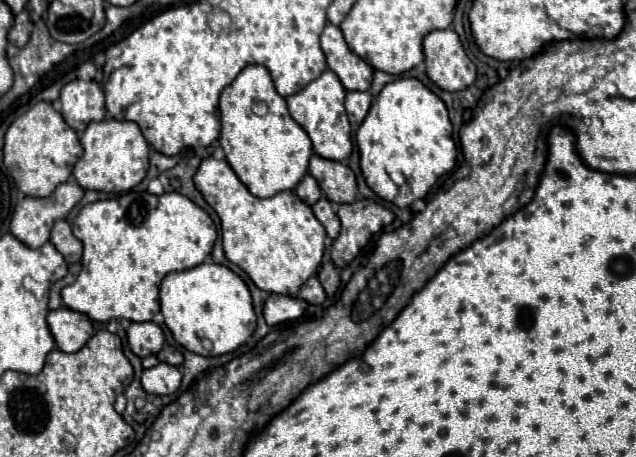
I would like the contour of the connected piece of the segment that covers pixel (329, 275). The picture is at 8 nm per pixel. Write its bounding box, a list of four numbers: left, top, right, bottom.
[318,263,340,297]

